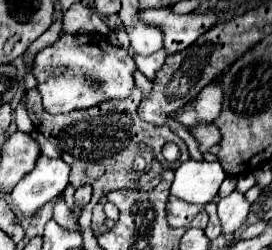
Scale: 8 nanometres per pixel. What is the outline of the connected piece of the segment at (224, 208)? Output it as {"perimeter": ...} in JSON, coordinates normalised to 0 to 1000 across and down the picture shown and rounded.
{"perimeter":[[[853,768],[846,784],[801,808],[801,872],[816,896],[816,936],[868,936],[919,856],[919,808],[897,800],[882,768]]]}

